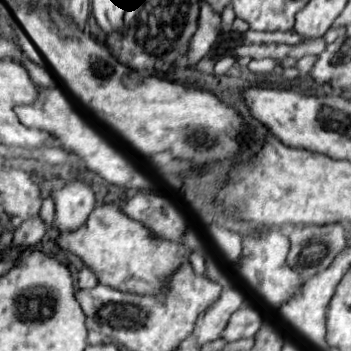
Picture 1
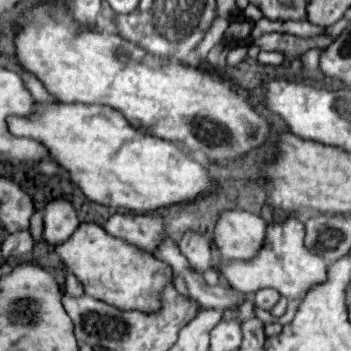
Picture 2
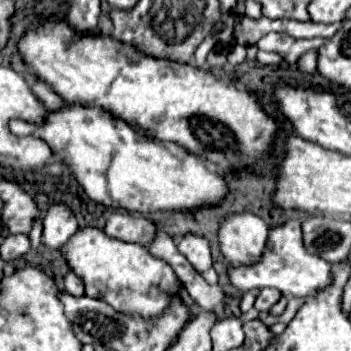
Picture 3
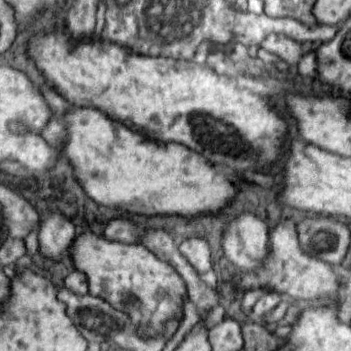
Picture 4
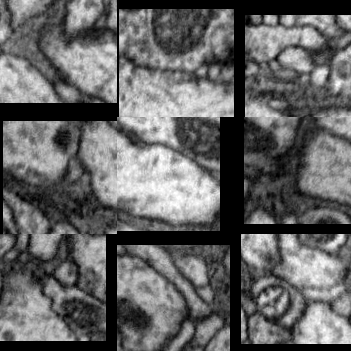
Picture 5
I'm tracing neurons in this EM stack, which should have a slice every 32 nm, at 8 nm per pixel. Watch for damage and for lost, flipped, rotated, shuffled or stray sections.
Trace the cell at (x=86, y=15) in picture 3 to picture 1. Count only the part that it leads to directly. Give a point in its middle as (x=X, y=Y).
(x=80, y=1)

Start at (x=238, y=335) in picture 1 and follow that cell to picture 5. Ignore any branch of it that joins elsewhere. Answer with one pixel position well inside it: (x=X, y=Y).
(x=222, y=349)

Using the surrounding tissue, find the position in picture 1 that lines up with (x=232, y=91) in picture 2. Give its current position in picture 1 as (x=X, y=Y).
(x=224, y=98)

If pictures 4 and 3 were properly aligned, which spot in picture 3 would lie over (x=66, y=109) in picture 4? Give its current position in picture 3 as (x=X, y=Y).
(x=67, y=110)

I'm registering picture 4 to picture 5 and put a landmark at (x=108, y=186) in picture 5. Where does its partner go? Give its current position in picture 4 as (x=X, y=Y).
(x=102, y=180)

